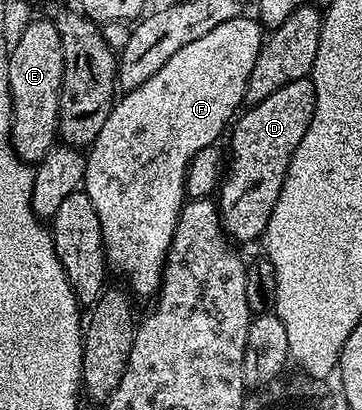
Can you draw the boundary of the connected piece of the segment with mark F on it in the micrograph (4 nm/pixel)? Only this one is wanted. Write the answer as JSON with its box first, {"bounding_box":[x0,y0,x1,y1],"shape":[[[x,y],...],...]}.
{"bounding_box":[82,16,266,299],"shape":[[[237,16],[227,19],[222,24],[218,24],[218,28],[206,32],[206,36],[202,36],[202,40],[194,40],[190,44],[186,44],[186,48],[178,48],[178,52],[174,52],[174,56],[170,56],[170,60],[166,60],[166,64],[162,64],[162,68],[158,68],[158,72],[154,72],[154,76],[150,76],[150,80],[146,80],[146,84],[138,84],[138,88],[121,93],[118,101],[113,105],[110,116],[106,116],[106,124],[102,124],[102,132],[98,132],[98,136],[87,151],[88,163],[82,189],[85,194],[90,196],[90,204],[94,204],[94,212],[98,212],[98,220],[102,224],[104,257],[107,258],[109,267],[115,273],[117,270],[128,281],[127,289],[137,299],[139,299],[138,297],[151,299],[159,291],[160,281],[164,279],[164,261],[168,259],[168,249],[174,240],[174,228],[178,224],[178,216],[186,201],[184,181],[190,160],[202,148],[219,143],[221,141],[220,133],[224,129],[224,133],[229,129],[230,123],[237,117],[241,107],[245,105],[246,80],[250,80],[250,71],[254,69],[254,60],[258,60],[258,52],[266,34],[261,23],[255,17],[252,17],[253,19],[244,17]]]}

